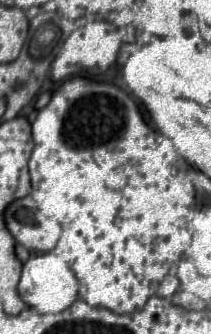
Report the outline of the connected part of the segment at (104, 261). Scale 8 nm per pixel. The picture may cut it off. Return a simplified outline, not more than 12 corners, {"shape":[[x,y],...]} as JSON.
{"shape":[[117,85],[33,121],[37,313],[139,311],[191,243],[195,189]]}

